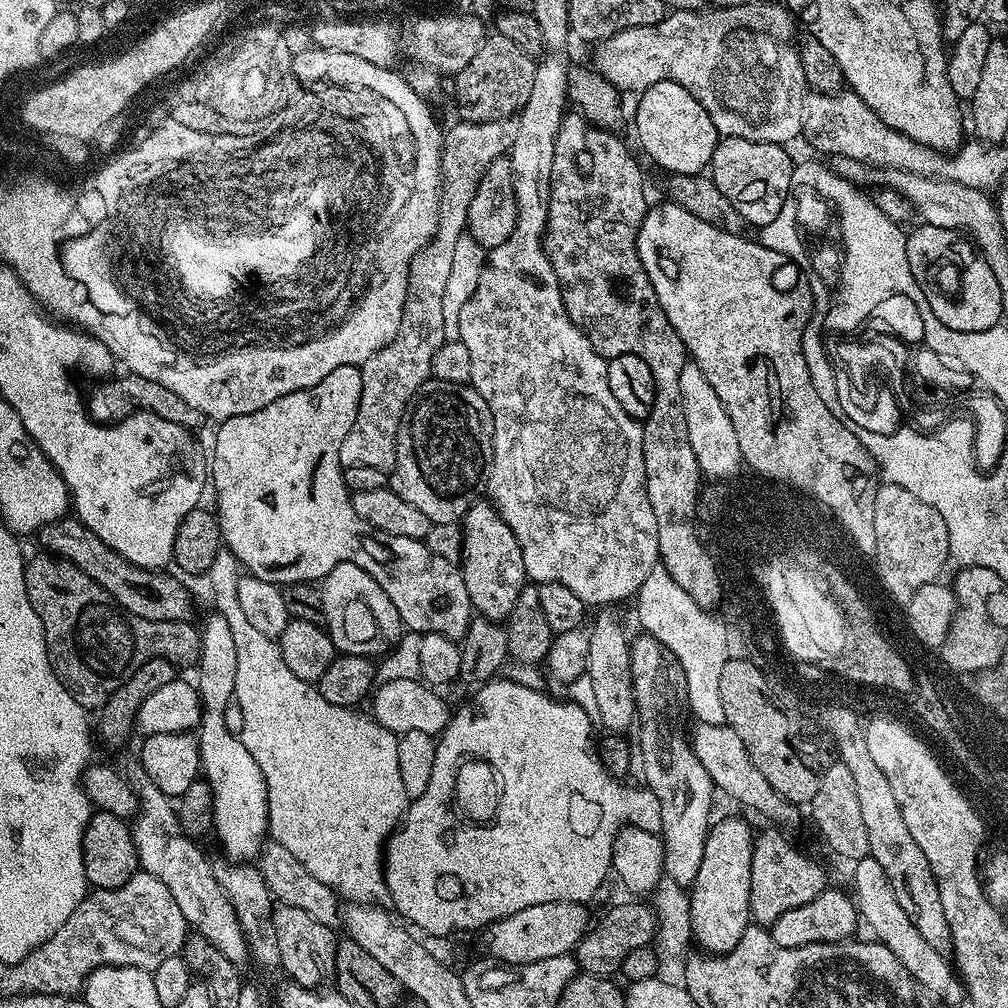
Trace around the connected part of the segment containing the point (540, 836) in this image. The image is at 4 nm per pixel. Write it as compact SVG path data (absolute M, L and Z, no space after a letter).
M493 678L477 687L476 692L460 709L451 713L451 720L445 726L444 732L440 733L436 740L436 753L434 754L434 770L430 774L430 782L426 785L426 790L422 790L422 794L416 800L411 801L408 810L404 814L404 819L400 821L395 832L388 838L386 851L384 853L384 880L388 884L388 892L392 896L391 907L397 908L403 919L408 924L414 926L422 926L422 930L426 930L431 936L447 936L451 937L452 932L472 932L475 928L479 930L487 929L488 925L498 922L502 918L510 918L510 914L518 914L518 910L526 910L526 906L538 906L542 902L574 902L575 904L587 905L588 899L599 890L604 884L604 879L610 876L612 869L612 847L614 846L615 835L618 834L621 827L625 824L634 824L641 827L642 830L652 833L659 833L662 826L662 810L658 807L658 798L654 798L654 794L647 786L639 786L640 788L627 788L624 782L617 777L611 776L604 768L604 763L600 761L597 749L594 747L594 736L592 740L592 728L594 722L589 719L584 711L578 705L569 702L567 699L555 700L552 696L547 696L544 692L539 692L536 688L527 688L524 684L519 684L516 680L500 680L501 678Z

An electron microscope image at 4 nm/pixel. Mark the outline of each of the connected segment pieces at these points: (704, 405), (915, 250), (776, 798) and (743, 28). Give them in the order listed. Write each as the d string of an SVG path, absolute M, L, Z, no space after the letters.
M691 362L682 366L682 402L686 410L686 434L690 434L690 446L694 446L694 458L698 458L701 473L713 476L711 479L716 482L727 481L727 476L742 468L738 434L734 434L734 422L730 422L730 414L726 414L726 406L722 406L714 386Z
M921 223L919 227L907 233L906 258L912 276L918 282L935 317L950 330L958 331L985 332L987 328L1001 323L1002 294L998 290L998 278L994 278L994 270L990 270L984 257L976 251L976 245L967 236L949 228L939 228L926 223Z
M697 723L696 729L690 732L690 747L698 762L706 766L706 772L710 774L713 785L720 788L728 796L733 796L740 804L749 804L756 812L761 812L773 825L783 825L783 820L796 820L800 816L801 809L787 800L766 778L762 778L762 770L754 766L750 754L746 754L746 746L742 746L742 738L734 734L734 730L727 724L702 724Z
M783 3L716 6L713 12L669 11L664 20L652 26L622 30L595 45L594 68L621 93L639 94L654 82L678 82L710 114L721 137L746 138L763 144L788 146L802 133L802 106L810 91L802 70L802 58L796 38L797 21Z

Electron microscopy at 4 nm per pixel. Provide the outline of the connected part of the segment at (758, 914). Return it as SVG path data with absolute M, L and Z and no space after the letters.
M768 826L764 833L757 835L752 847L752 865L750 866L750 917L757 925L771 926L775 920L782 918L786 910L794 910L797 906L806 906L806 902L814 902L818 894L822 894L829 883L824 868L816 860L811 860L804 852L799 852L776 826Z

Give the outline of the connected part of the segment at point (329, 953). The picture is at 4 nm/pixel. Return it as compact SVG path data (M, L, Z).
M277 903L272 909L272 925L274 938L278 942L280 955L279 967L293 980L293 985L301 989L319 989L324 979L331 977L336 971L336 945L333 925L317 922L306 914L306 910L298 910L298 906L286 906Z

